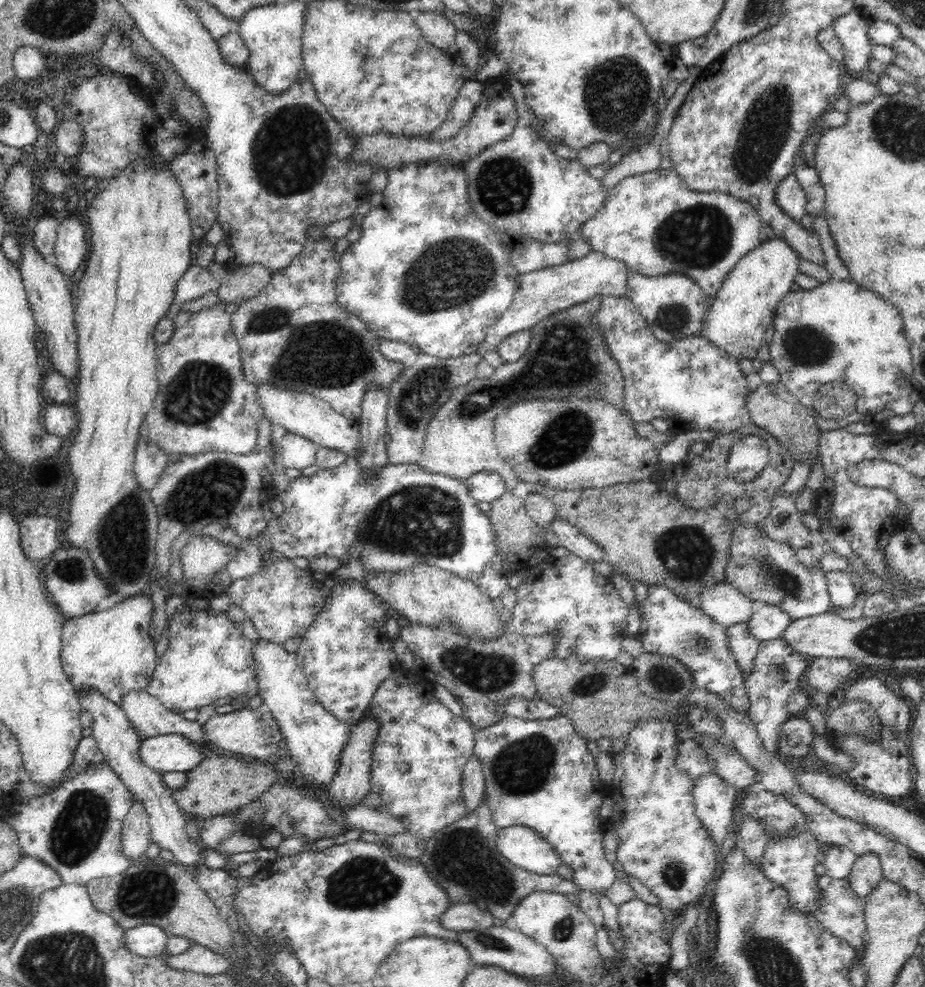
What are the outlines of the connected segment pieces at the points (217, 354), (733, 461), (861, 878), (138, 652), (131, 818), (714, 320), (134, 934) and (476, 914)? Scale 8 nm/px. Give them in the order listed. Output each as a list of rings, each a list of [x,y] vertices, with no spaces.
[[[210,264],[210,267],[192,265],[176,284],[176,292],[167,318],[174,322],[172,338],[163,345],[157,345],[157,377],[159,388],[152,408],[146,414],[146,439],[156,443],[170,454],[202,454],[212,450],[229,451],[235,454],[250,454],[257,445],[258,422],[265,418],[258,393],[258,386],[248,383],[243,373],[240,345],[229,325],[230,315],[226,312],[226,302],[216,302],[212,306],[200,307],[194,315],[184,313],[184,303],[192,299],[200,300],[208,293],[218,292],[226,279],[224,265]]]
[[[744,436],[728,452],[728,476],[738,482],[751,482],[769,461],[768,442],[759,436]]]
[[[866,852],[856,857],[849,883],[860,900],[865,902],[870,890],[874,890],[882,878],[883,869],[876,852]]]
[[[132,594],[130,598],[112,604],[109,609],[66,618],[61,630],[62,668],[78,695],[91,686],[104,698],[122,707],[124,694],[130,690],[147,690],[158,662],[156,644],[148,633],[153,612],[151,598],[144,594]]]
[[[134,801],[132,807],[129,809],[126,818],[124,819],[122,825],[122,848],[124,856],[132,859],[132,863],[137,861],[137,858],[140,858],[145,854],[146,849],[150,846],[151,840],[151,826],[149,823],[149,814],[144,809],[144,801]]]
[[[781,238],[762,242],[746,254],[728,274],[722,288],[713,296],[712,306],[704,318],[704,328],[699,336],[732,358],[758,358],[758,350],[764,342],[764,333],[772,323],[778,302],[790,292],[799,272],[800,257]]]
[[[142,924],[124,931],[123,945],[136,956],[152,958],[165,954],[167,932],[154,924]]]
[[[473,902],[450,905],[441,918],[441,925],[454,932],[484,931],[500,924],[487,910],[482,910]]]

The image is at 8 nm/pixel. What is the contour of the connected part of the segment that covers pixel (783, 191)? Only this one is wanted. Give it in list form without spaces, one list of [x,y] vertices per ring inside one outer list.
[[[795,173],[789,174],[776,188],[776,204],[785,212],[792,220],[798,220],[805,214],[807,203],[806,193],[797,183]]]

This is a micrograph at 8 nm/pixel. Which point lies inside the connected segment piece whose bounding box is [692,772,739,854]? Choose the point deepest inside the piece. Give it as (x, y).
(715, 800)

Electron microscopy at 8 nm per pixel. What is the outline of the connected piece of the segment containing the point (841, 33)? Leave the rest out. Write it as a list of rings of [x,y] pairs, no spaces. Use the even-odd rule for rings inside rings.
[[[858,8],[844,16],[835,18],[833,29],[843,44],[844,58],[849,73],[860,73],[868,70],[868,59],[871,57],[871,42],[868,38],[868,25],[871,20],[864,18]]]

